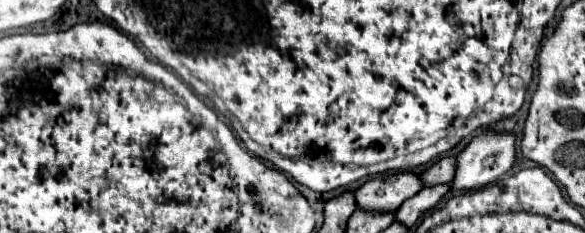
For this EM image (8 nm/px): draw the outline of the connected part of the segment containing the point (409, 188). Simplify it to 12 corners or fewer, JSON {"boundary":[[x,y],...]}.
{"boundary":[[413,173],[373,177],[355,191],[363,211],[391,213],[421,191]]}

